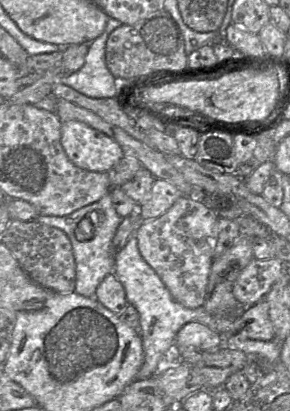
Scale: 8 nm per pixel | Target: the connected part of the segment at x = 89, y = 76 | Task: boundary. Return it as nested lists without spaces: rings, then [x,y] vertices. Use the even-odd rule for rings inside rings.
[[[109,17],[103,33],[89,44],[83,67],[72,74],[64,74],[59,82],[91,98],[118,99],[116,78],[107,68],[105,49],[111,32],[121,25],[121,21]]]

